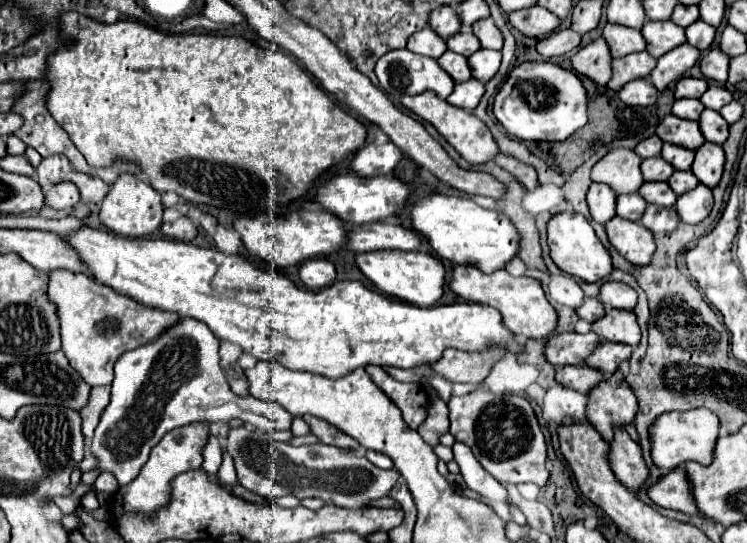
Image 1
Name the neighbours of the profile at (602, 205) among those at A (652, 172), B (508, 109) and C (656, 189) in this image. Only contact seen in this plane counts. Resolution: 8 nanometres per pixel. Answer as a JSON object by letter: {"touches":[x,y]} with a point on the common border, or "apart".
{"A":"apart","B":"apart","C":"apart"}

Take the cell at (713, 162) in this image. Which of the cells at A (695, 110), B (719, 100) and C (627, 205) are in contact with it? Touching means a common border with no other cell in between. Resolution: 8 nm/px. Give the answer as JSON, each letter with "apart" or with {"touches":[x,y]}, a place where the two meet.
{"A":"apart","B":"apart","C":"apart"}

